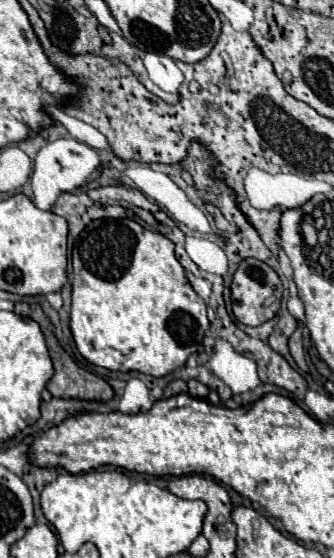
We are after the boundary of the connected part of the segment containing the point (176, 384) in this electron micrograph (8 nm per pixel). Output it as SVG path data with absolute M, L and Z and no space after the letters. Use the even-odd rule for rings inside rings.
M178 379L168 383L168 387L164 389L164 397L172 397L172 395L187 392L188 392L187 383L182 379Z

